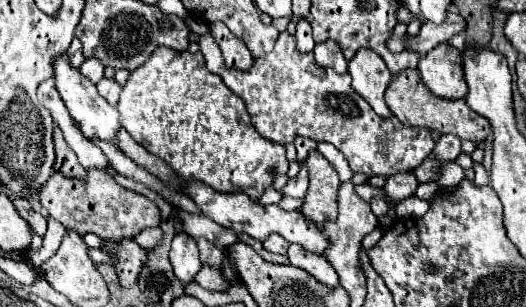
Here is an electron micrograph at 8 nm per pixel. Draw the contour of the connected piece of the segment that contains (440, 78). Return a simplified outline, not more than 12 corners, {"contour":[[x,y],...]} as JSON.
{"contour":[[448,43],[426,53],[418,71],[444,99],[466,97],[462,53]]}

